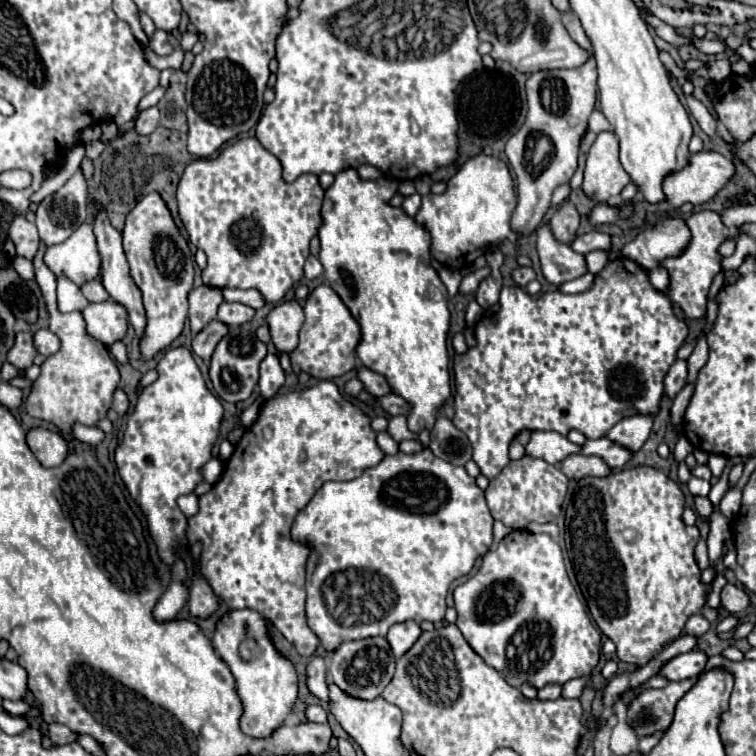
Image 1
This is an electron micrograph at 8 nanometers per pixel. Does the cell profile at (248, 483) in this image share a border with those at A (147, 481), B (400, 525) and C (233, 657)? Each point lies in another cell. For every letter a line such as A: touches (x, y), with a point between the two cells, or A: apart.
A: touches (185, 532)
B: touches (307, 543)
C: touches (252, 609)

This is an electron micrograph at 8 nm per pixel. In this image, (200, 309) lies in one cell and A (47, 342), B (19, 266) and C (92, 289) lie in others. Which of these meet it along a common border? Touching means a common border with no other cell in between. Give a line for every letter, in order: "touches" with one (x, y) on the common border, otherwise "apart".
A: apart
B: apart
C: apart

